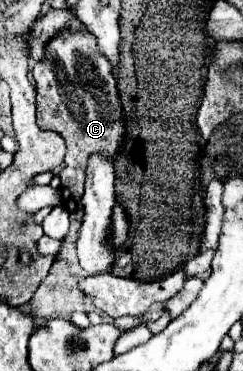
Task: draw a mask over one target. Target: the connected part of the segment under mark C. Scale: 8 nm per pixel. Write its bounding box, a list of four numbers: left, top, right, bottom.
[33,28,125,220]

